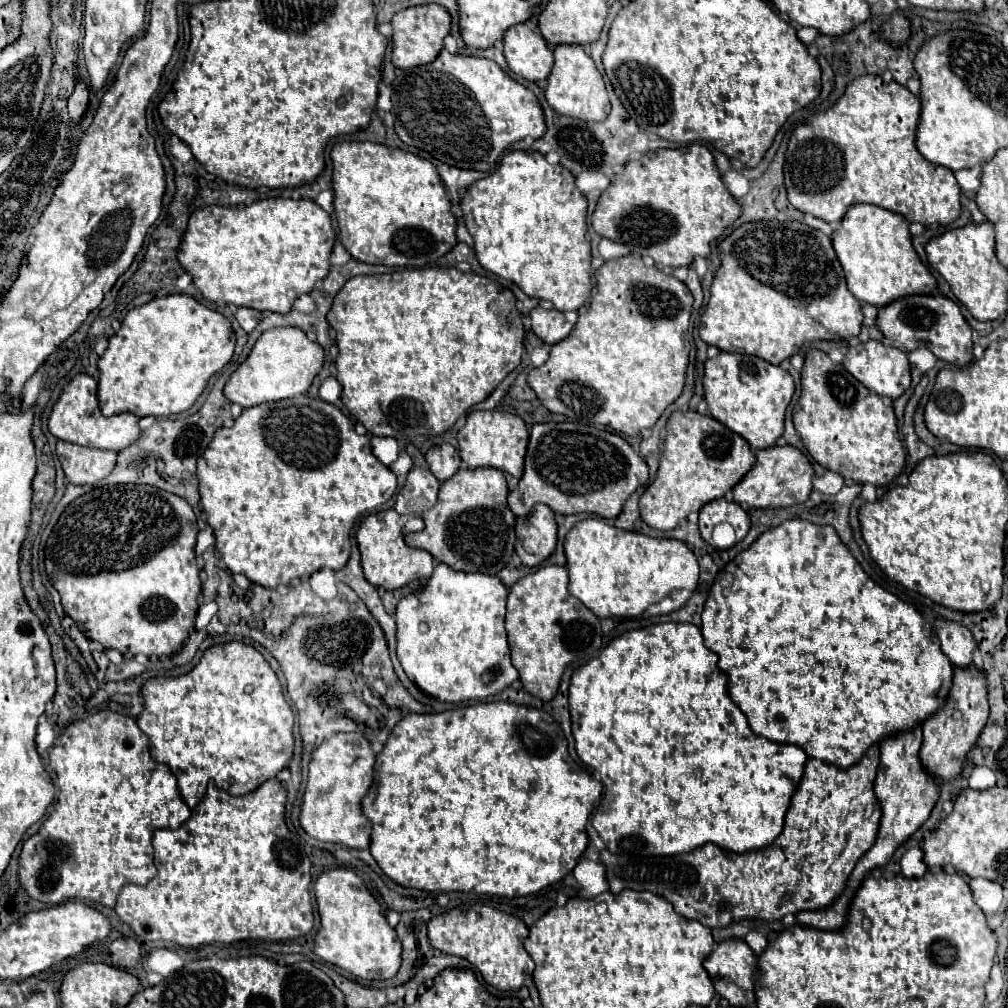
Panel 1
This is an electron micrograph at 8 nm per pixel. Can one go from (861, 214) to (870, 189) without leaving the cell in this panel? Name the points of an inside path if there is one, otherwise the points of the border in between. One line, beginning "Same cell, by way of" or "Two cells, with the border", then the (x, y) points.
Two cells, with the border (836, 225), (840, 224), (842, 217), (844, 217), (850, 207), (862, 203), (877, 205), (894, 213), (899, 213), (909, 221), (909, 224)

